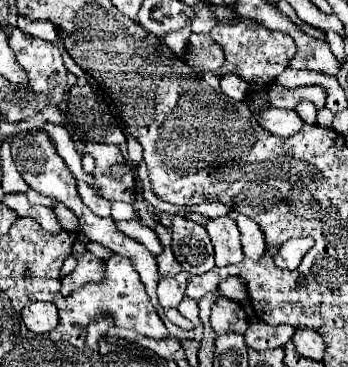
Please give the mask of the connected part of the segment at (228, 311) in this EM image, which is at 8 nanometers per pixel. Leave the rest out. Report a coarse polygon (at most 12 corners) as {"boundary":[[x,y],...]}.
{"boundary":[[217,297],[209,321],[215,333],[245,333],[245,311]]}

